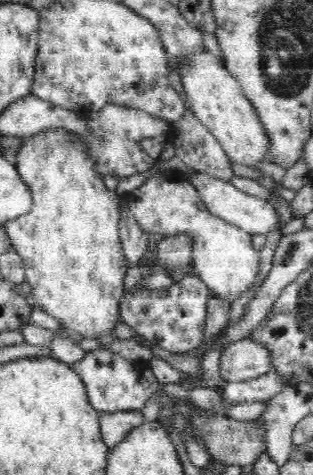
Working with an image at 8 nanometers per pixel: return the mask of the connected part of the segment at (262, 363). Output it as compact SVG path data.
M251 337L239 339L223 353L221 377L226 381L241 382L275 370L275 356L271 348Z

